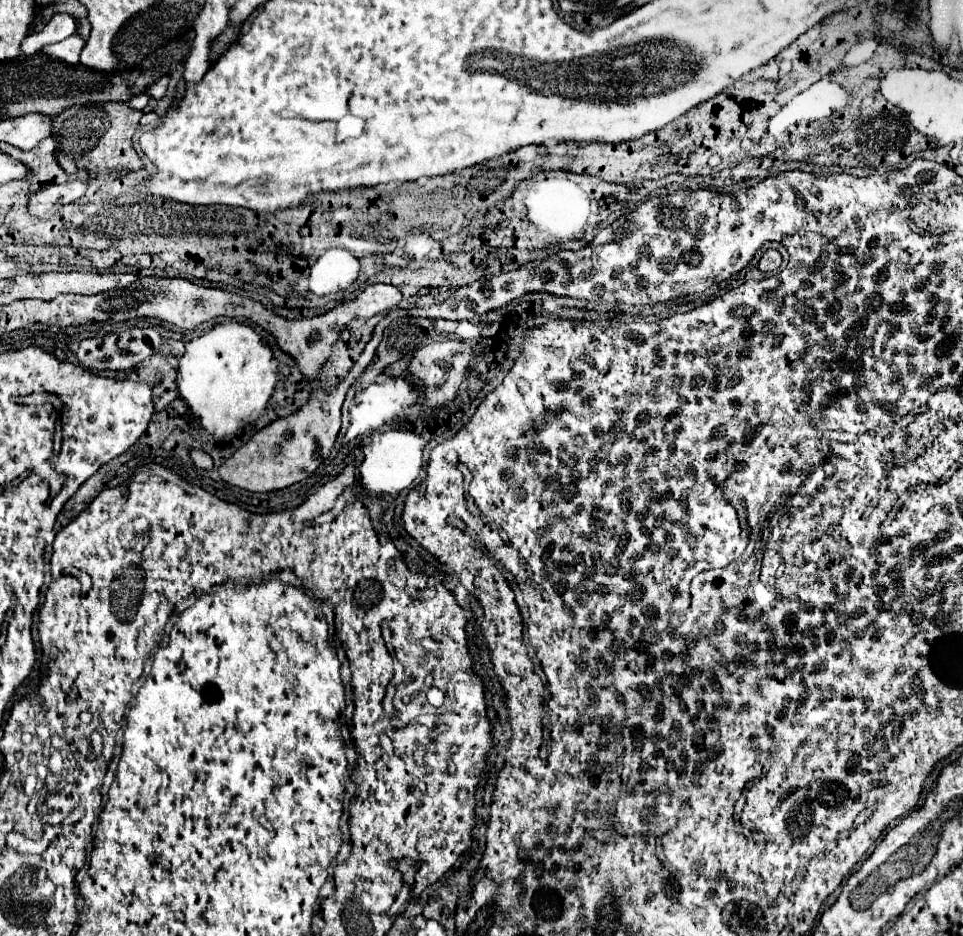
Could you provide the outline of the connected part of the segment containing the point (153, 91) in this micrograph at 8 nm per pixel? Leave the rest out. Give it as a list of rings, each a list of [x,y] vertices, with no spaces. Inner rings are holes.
[[[158,77],[158,79],[148,87],[148,93],[150,93],[154,99],[160,99],[160,97],[166,93],[166,85],[168,85],[168,77]]]

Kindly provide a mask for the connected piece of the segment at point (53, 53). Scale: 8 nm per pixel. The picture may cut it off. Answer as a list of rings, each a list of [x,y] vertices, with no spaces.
[[[74,33],[74,35],[66,37],[60,43],[42,47],[42,51],[46,51],[50,57],[56,57],[56,59],[60,59],[64,63],[78,63],[78,55],[80,55],[80,51],[84,47],[86,47],[86,41],[78,33]]]

